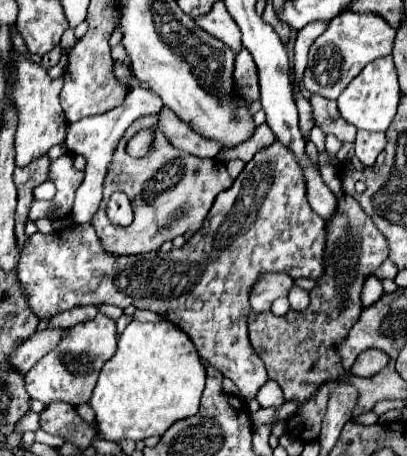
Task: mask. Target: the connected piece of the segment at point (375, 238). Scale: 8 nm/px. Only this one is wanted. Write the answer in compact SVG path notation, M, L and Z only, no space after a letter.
M343 194L339 198L333 218L329 218L325 222L325 230L327 230L325 274L317 280L319 284L309 292L309 296L311 296L309 306L301 312L289 310L285 316L275 316L271 310L267 310L267 312L253 312L251 310L249 318L247 318L249 342L251 342L253 350L259 354L259 358L263 360L269 378L273 378L281 386L285 400L297 400L299 404L309 400L311 394L323 382L337 380L343 374L343 366L341 366L341 360L337 356L337 346L345 340L351 326L359 320L359 314L363 310L361 286L365 284L365 278L369 278L369 274L373 274L377 270L377 266L381 262L385 262L385 258L389 254L389 246L387 246L385 236L377 230L373 220L363 212L361 204L357 200L353 200L353 196L349 196L349 194Z

